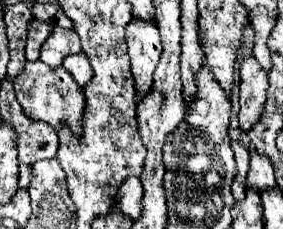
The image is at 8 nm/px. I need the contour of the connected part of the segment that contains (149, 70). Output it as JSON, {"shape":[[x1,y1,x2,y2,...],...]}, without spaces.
{"shape":[[133,18,129,24,127,24,127,46,129,46,129,56,131,56,131,72,133,72,133,78,135,78,135,88,139,90,139,96,151,92,151,86,153,86,153,78,151,74,155,72,155,66,159,62,159,54,163,50,161,46,161,38,159,38,159,28,155,28,155,20,151,22,139,22,139,18]]}

